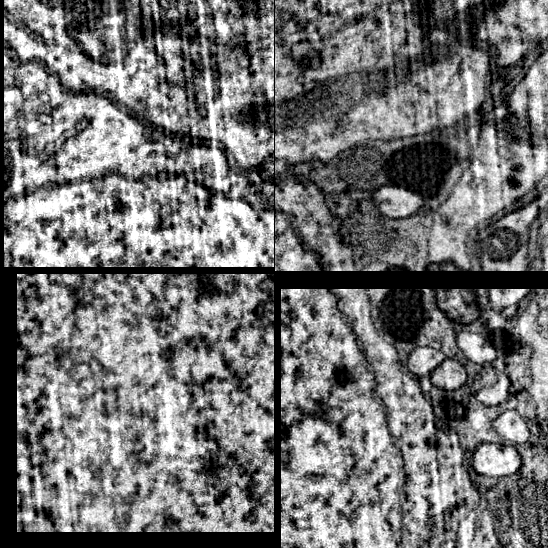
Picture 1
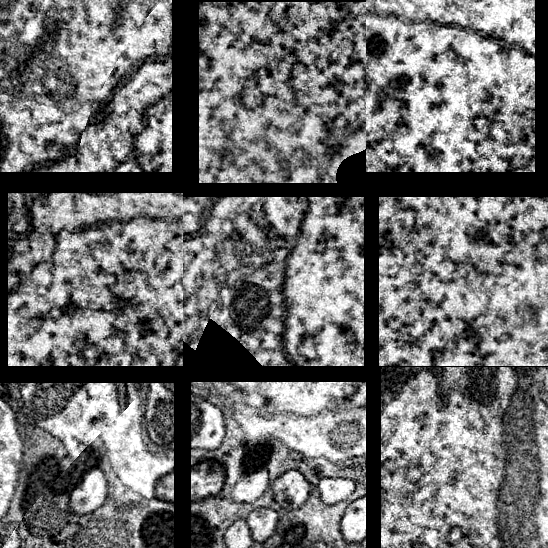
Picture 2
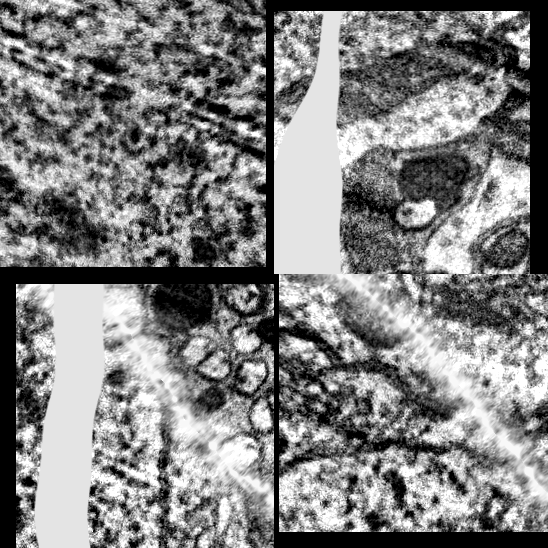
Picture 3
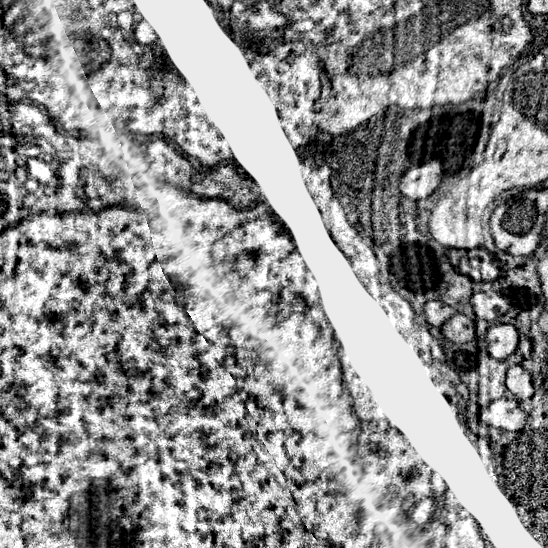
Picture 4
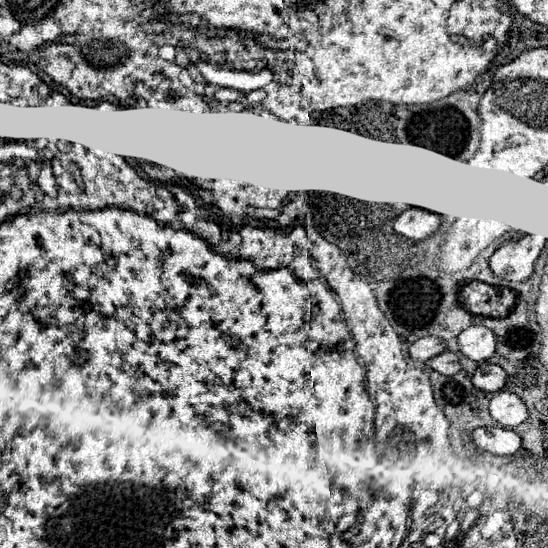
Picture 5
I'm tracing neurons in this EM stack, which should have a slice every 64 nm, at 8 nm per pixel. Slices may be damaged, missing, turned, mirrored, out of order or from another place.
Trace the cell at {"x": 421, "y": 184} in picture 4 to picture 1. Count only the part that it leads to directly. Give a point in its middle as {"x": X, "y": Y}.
{"x": 396, "y": 202}

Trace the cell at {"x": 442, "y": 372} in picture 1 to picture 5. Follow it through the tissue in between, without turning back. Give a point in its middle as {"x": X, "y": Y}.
{"x": 447, "y": 363}

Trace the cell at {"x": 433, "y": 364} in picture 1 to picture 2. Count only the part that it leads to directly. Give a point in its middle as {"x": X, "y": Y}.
{"x": 239, "y": 539}

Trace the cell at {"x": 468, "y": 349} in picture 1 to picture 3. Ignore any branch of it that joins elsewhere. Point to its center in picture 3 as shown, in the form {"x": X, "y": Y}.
{"x": 247, "y": 340}

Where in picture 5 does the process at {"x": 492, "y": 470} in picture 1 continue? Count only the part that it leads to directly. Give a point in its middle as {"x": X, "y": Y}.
{"x": 499, "y": 441}

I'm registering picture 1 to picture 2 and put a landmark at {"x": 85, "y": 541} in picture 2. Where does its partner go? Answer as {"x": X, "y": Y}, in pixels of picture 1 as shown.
{"x": 362, "y": 220}

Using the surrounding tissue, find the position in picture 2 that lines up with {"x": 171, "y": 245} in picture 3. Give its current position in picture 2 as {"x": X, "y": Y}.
{"x": 314, "y": 56}

